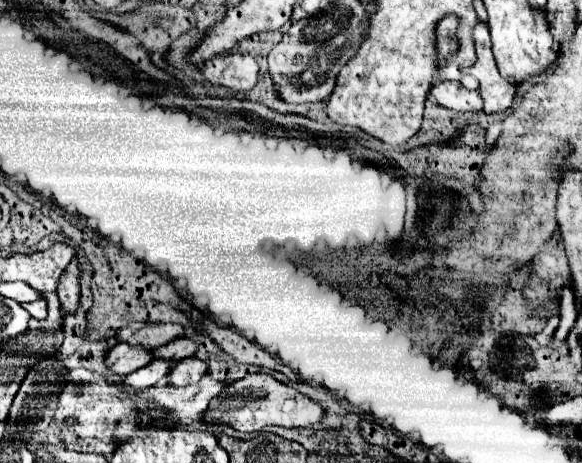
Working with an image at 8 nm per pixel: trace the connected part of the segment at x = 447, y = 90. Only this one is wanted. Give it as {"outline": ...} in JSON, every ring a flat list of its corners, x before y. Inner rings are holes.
{"outline":[[443,81,435,83,431,95,437,99,437,103,445,109,451,109,455,113,471,113,471,111,483,111,483,99,479,91,469,91,457,81]]}

